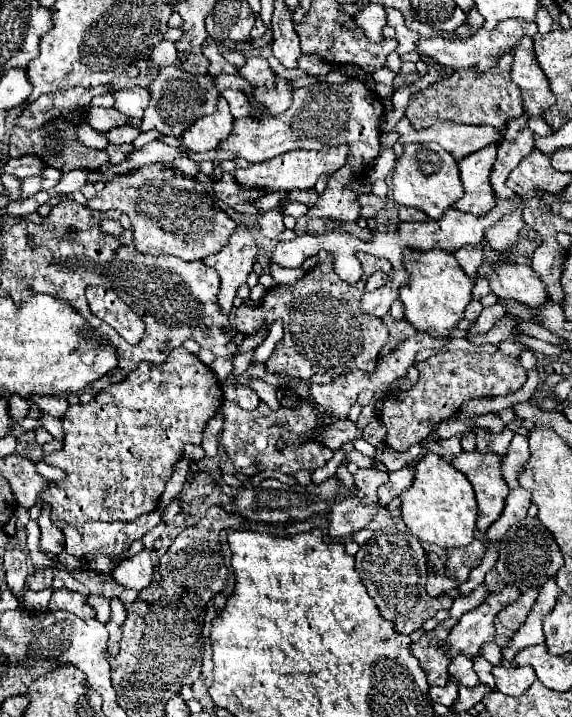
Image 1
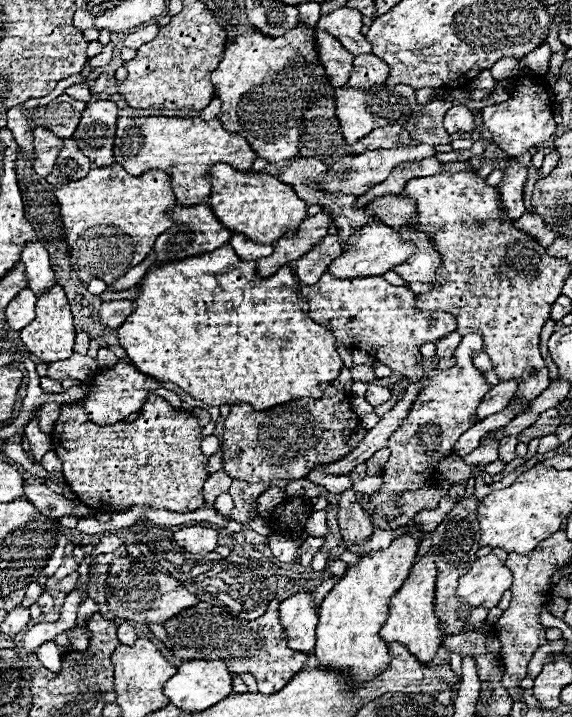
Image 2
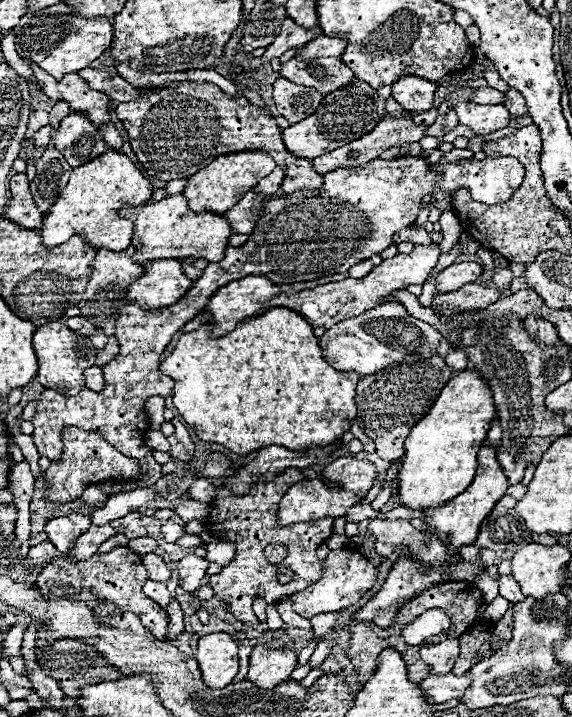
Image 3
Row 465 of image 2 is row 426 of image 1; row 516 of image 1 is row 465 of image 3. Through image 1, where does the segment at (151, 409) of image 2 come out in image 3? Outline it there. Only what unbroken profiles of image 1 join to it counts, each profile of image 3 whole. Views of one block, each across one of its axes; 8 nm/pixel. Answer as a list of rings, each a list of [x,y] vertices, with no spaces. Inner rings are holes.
[[[68,426],[62,430],[62,442],[64,442],[64,454],[60,462],[52,462],[52,466],[44,472],[44,490],[46,500],[50,504],[68,504],[82,496],[86,484],[94,482],[106,482],[116,478],[134,478],[140,474],[140,466],[136,460],[122,456],[114,446],[110,446],[100,434],[78,430],[74,426]]]

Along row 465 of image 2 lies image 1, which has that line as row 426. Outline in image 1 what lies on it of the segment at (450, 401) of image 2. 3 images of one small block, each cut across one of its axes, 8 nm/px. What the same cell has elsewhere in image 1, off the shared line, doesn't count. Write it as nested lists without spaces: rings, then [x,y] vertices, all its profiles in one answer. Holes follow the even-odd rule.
[[[444,352],[430,356],[424,362],[416,362],[416,368],[420,372],[420,378],[414,388],[408,392],[390,392],[380,412],[380,420],[388,428],[386,446],[396,452],[404,452],[432,434],[438,424],[454,416],[454,412],[458,412],[464,402],[472,398],[506,396],[520,390],[526,382],[526,370],[522,368],[522,364],[518,364],[514,356],[504,356],[500,352]]]

